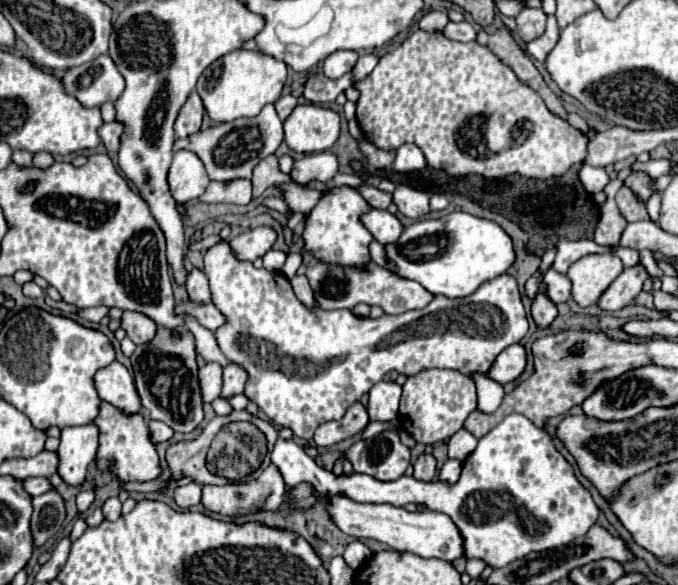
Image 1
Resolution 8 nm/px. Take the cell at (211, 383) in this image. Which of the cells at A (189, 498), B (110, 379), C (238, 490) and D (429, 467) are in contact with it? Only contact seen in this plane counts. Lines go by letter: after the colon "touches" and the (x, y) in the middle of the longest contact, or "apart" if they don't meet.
A: apart
B: apart
C: apart
D: apart

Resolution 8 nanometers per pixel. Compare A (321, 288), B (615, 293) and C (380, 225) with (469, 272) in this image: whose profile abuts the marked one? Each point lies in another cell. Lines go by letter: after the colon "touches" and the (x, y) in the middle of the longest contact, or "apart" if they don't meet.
A: touches (415, 281)
B: apart
C: touches (397, 240)

